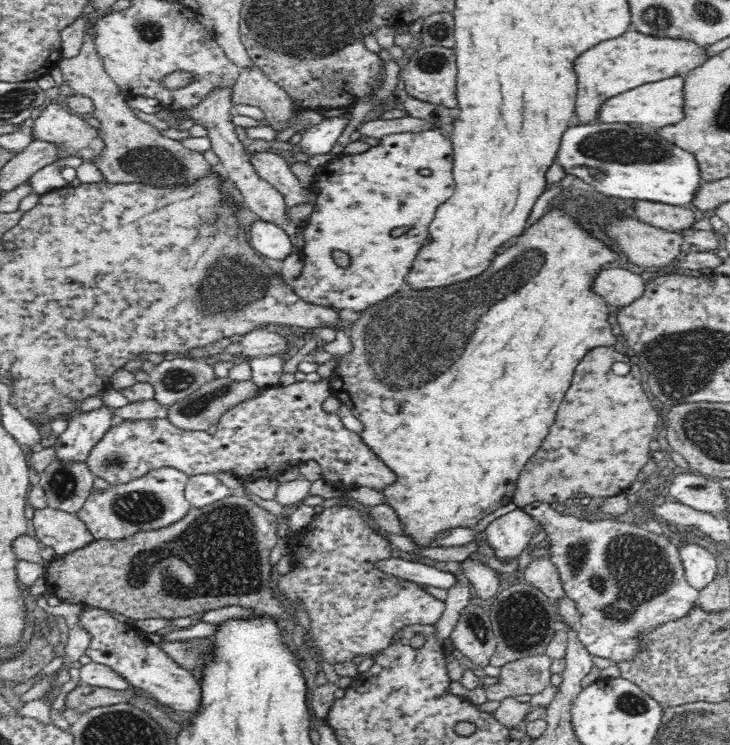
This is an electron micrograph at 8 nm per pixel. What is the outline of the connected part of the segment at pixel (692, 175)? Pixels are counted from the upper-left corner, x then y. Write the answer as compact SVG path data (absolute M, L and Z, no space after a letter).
M586 123L568 127L561 140L556 162L566 171L566 175L594 186L594 190L604 196L684 207L690 205L703 182L695 156L660 138L652 127Z

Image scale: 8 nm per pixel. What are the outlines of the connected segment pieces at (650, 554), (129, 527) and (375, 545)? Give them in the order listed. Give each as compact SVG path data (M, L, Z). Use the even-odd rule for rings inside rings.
M533 503L521 510L536 519L546 531L551 559L559 572L565 596L575 602L581 615L576 626L578 640L590 656L626 662L641 652L640 632L652 632L660 624L680 620L698 603L699 590L685 579L675 536L669 532L658 535L648 531L642 523L617 522L612 518L594 521L586 517L578 520L574 516L557 513L546 503Z
M169 466L152 468L148 474L130 482L116 486L109 484L102 492L93 489L85 506L76 516L86 523L88 531L98 540L123 539L140 531L170 526L182 520L192 508L185 497L188 477L189 475L181 470Z
M338 505L324 508L321 514L314 516L306 528L294 531L292 537L288 536L288 543L293 568L278 578L277 586L280 591L277 594L293 610L299 601L304 604L311 618L310 630L305 630L305 643L317 660L325 659L334 664L350 662L359 655L364 658L378 656L390 647L393 636L402 627L434 625L445 610L444 602L435 599L417 583L386 574L375 567L376 561L393 557L394 546L386 536L378 533L378 528L372 529L355 508Z

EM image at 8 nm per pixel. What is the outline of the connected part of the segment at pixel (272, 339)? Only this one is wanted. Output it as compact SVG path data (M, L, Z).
M264 328L250 330L248 334L240 336L239 343L242 345L242 349L238 349L239 355L252 357L288 354L294 346L294 342L286 337Z

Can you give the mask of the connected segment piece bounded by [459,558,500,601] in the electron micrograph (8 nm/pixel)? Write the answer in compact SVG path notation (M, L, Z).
M465 559L459 562L460 571L464 571L466 578L470 579L470 584L474 586L477 596L484 601L494 598L497 594L500 579L498 572L483 561Z

